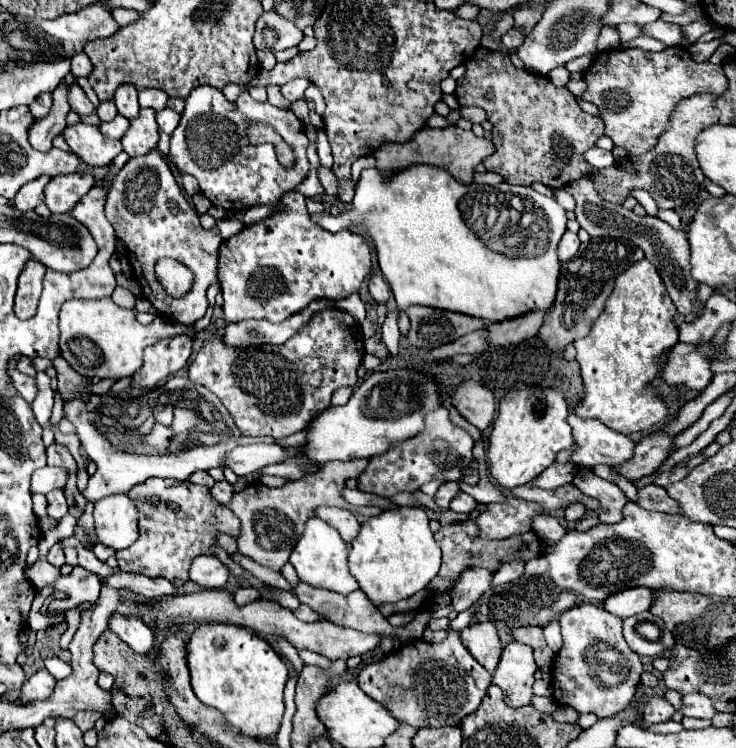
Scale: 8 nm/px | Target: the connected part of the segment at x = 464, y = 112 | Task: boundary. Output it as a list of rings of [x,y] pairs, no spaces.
[[[460,106],[460,117],[468,119],[470,123],[482,123],[487,120],[486,112],[480,107]]]

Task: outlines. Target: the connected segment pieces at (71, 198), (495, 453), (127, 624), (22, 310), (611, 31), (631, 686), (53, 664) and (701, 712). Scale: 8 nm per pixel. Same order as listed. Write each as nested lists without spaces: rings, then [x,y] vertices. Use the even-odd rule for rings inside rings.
[[[88,171],[56,175],[44,189],[44,203],[52,213],[68,213],[94,183],[94,175]]]
[[[520,387],[506,393],[500,401],[498,419],[494,419],[492,425],[486,457],[492,479],[504,489],[514,489],[536,479],[550,467],[556,461],[558,451],[572,447],[570,425],[566,425],[568,413],[570,409],[556,389]]]
[[[114,615],[114,617],[110,619],[110,629],[112,629],[126,645],[130,645],[136,653],[148,655],[148,653],[154,651],[154,645],[156,645],[154,631],[148,629],[146,625],[142,625],[142,621]]]
[[[28,261],[18,279],[18,291],[14,301],[16,317],[34,317],[38,299],[42,293],[42,277],[46,267],[38,261]]]
[[[606,26],[602,28],[597,39],[597,48],[599,52],[609,51],[620,47],[620,37],[617,26]]]
[[[584,603],[560,613],[558,623],[562,627],[564,641],[552,665],[552,697],[558,701],[558,705],[572,707],[578,713],[594,713],[598,719],[612,717],[626,709],[640,683],[642,663],[640,655],[634,653],[622,637],[622,619],[606,613],[602,605]],[[596,683],[610,685],[612,695],[604,713],[602,709],[596,709],[596,705],[600,705]]]
[[[48,657],[48,659],[44,659],[44,665],[46,665],[48,673],[50,673],[54,679],[68,677],[68,675],[70,675],[70,671],[72,671],[70,663],[64,663],[64,661],[62,661],[62,659],[58,659],[58,657]]]
[[[688,693],[682,697],[682,715],[696,719],[712,719],[716,715],[712,701],[702,693]]]

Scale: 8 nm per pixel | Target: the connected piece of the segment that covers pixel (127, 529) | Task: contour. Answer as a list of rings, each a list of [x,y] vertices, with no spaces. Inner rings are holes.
[[[110,495],[94,505],[98,543],[120,551],[138,539],[138,511],[128,495]]]

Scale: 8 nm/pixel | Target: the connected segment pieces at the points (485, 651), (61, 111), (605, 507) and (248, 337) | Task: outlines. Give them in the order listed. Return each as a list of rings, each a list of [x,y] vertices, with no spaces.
[[[484,621],[484,623],[468,625],[466,629],[460,631],[460,639],[462,639],[464,647],[472,653],[472,657],[478,663],[482,663],[482,667],[486,667],[488,671],[496,669],[496,665],[500,661],[502,645],[500,645],[494,623]]]
[[[60,83],[58,89],[52,93],[54,97],[54,105],[50,109],[50,113],[42,119],[38,119],[32,129],[28,132],[28,140],[32,143],[34,149],[38,151],[50,151],[52,149],[52,139],[58,137],[64,127],[66,127],[66,115],[70,111],[70,105],[68,105],[68,87],[66,83]]]
[[[580,469],[574,477],[574,485],[585,495],[600,501],[600,523],[618,523],[622,519],[622,507],[628,499],[616,483],[594,475],[592,469]]]
[[[302,311],[294,313],[282,323],[270,323],[270,321],[238,321],[238,323],[228,323],[222,333],[222,341],[228,347],[248,347],[250,343],[260,345],[260,343],[270,343],[270,345],[280,345],[282,341],[290,339],[300,327],[302,327]]]

